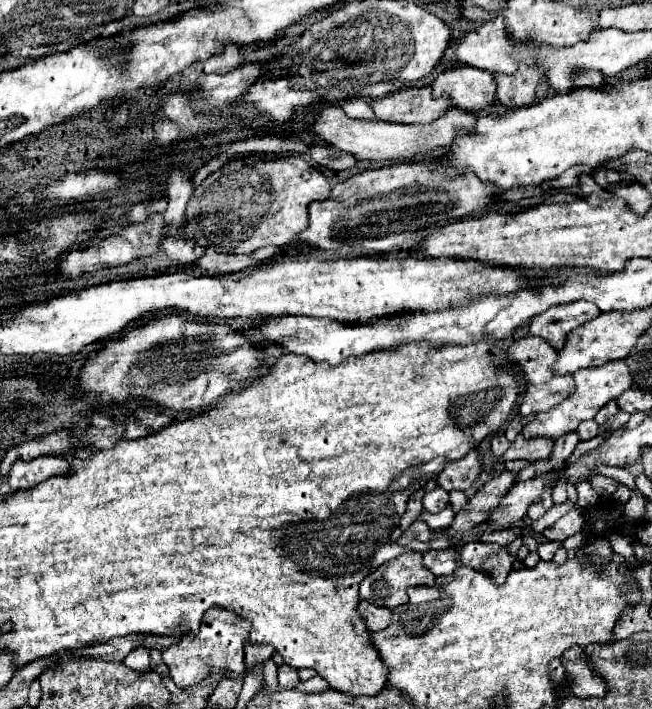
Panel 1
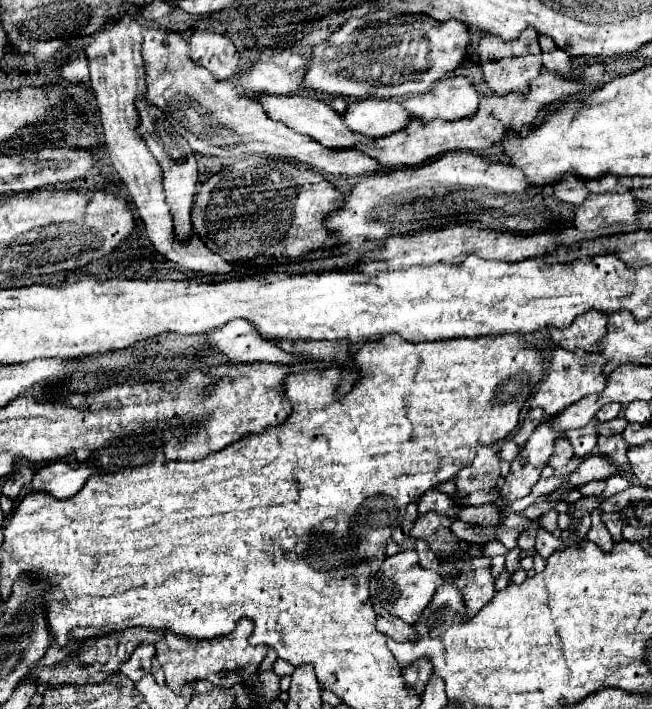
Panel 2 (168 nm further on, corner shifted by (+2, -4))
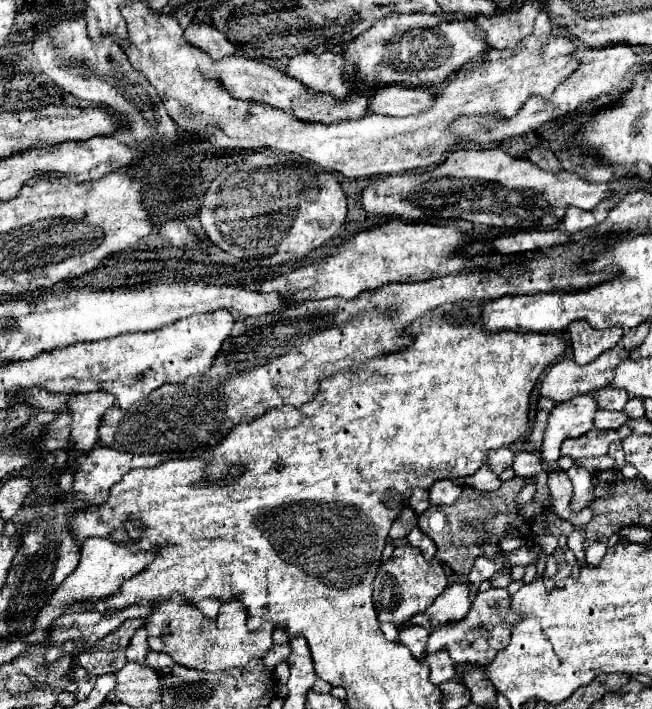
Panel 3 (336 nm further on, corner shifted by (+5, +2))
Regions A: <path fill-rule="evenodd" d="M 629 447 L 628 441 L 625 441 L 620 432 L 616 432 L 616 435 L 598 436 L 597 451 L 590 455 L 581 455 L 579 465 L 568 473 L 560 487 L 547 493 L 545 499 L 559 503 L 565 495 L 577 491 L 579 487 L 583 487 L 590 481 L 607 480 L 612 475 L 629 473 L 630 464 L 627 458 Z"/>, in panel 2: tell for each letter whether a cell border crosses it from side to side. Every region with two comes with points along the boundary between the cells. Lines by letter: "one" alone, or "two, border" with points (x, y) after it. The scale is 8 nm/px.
A: two, border (597, 451), (607, 454), (615, 463), (618, 463), (621, 466), (622, 472)

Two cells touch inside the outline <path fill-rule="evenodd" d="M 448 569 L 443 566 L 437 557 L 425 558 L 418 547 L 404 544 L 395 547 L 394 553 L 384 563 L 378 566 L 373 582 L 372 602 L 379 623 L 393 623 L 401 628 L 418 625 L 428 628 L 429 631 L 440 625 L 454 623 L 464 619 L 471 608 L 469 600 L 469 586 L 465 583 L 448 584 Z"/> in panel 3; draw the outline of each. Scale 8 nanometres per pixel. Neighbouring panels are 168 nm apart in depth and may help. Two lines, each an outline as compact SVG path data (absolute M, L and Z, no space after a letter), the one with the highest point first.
M409 544L395 547L391 557L378 566L373 582L372 602L379 623L393 623L400 627L409 617L426 612L436 597L449 586L448 572L437 557L428 560L418 547Z
M455 583L447 586L434 603L424 613L409 617L401 624L401 628L418 625L428 628L429 631L440 625L454 623L464 619L471 608L469 600L469 586L465 583Z

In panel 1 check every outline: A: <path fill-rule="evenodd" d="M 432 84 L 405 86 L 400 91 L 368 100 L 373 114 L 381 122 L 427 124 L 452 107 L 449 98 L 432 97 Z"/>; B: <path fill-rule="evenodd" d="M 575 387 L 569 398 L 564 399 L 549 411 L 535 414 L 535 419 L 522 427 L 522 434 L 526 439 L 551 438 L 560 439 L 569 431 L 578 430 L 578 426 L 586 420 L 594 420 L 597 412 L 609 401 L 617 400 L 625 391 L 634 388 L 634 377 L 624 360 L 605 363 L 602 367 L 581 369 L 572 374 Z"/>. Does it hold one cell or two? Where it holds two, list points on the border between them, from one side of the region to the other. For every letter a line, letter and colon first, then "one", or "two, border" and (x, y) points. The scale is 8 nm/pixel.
A: one
B: one

